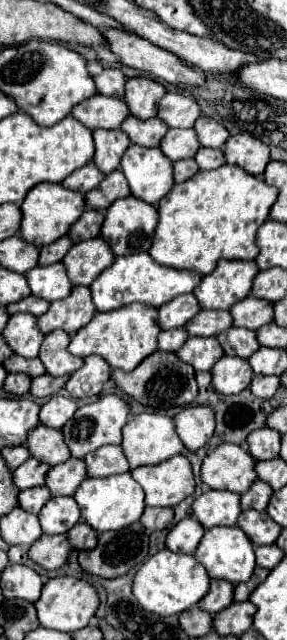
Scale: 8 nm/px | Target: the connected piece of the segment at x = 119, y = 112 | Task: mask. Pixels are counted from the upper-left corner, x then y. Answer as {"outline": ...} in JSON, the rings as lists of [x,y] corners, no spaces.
{"outline":[[[95,94],[93,98],[81,102],[79,106],[73,108],[71,112],[79,122],[89,126],[91,130],[95,128],[119,128],[121,122],[131,114],[129,106],[125,104],[123,98],[111,98],[111,96],[101,96]]]}

